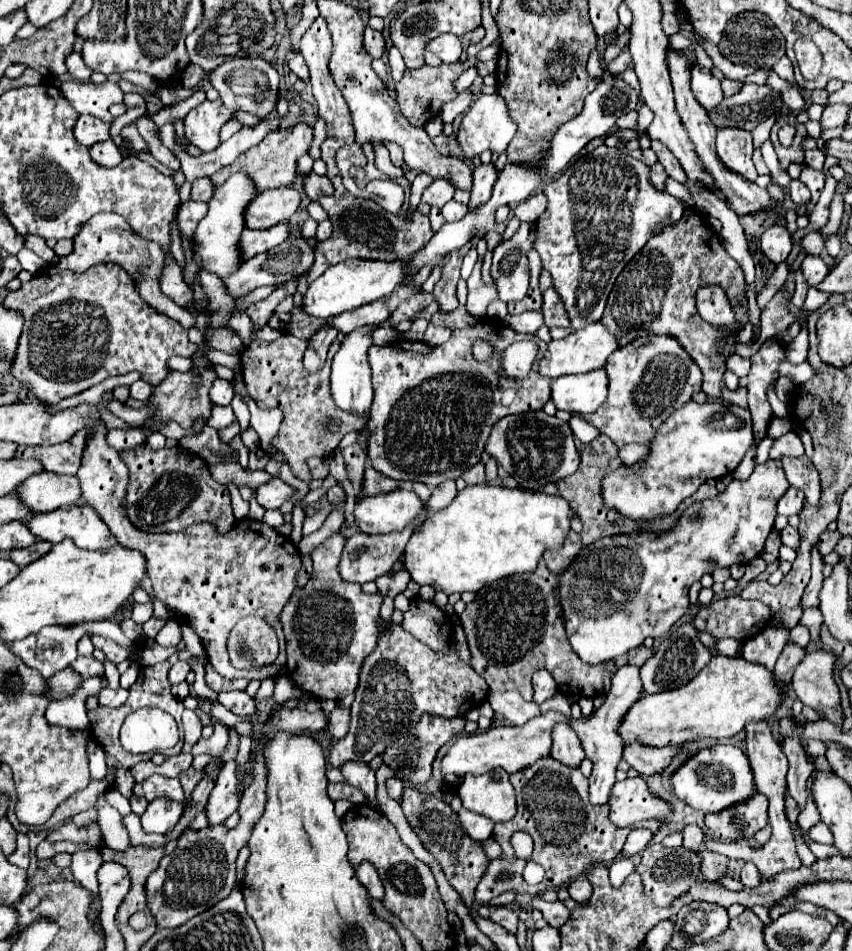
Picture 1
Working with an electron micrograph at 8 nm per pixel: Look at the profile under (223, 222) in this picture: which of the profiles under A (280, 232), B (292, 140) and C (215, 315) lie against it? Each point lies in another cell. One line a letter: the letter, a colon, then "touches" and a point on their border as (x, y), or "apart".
A: touches (237, 245)
B: touches (242, 175)
C: touches (204, 266)

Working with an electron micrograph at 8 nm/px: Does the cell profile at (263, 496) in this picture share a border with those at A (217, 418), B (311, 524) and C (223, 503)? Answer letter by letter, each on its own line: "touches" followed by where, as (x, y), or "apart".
A: apart
B: apart
C: apart

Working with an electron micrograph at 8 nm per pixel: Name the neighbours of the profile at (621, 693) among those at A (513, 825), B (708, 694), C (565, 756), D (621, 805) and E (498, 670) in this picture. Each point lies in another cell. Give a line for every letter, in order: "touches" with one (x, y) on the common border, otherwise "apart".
A: touches (588, 796)
B: touches (620, 722)
C: touches (580, 741)
D: touches (610, 792)
E: touches (611, 679)

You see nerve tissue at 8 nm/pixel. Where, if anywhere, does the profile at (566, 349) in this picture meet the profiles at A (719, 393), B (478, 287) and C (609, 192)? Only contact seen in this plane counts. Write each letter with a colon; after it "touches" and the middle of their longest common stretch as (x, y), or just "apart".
A: touches (610, 333)
B: apart
C: touches (586, 326)

